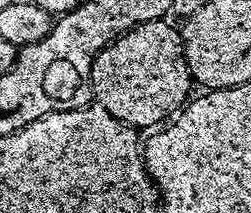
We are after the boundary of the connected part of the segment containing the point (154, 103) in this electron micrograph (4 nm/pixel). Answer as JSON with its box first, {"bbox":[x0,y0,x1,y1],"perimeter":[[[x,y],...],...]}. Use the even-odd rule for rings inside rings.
{"bbox":[91,18,193,129],"perimeter":[[[166,18],[154,19],[129,29],[105,49],[101,49],[91,66],[94,102],[109,109],[109,113],[113,113],[117,121],[125,121],[136,129],[158,128],[164,121],[170,120],[188,102],[192,94],[193,80],[191,71],[187,68],[187,58],[183,56],[183,36],[178,26],[170,27],[167,22]]]}

